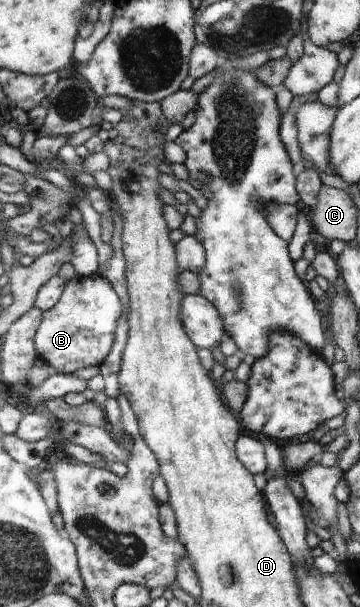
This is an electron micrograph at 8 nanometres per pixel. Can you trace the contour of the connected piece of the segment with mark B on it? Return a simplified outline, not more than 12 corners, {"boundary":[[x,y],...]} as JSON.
{"boundary":[[74,277],[36,331],[40,358],[71,374],[104,362],[120,300]]}

